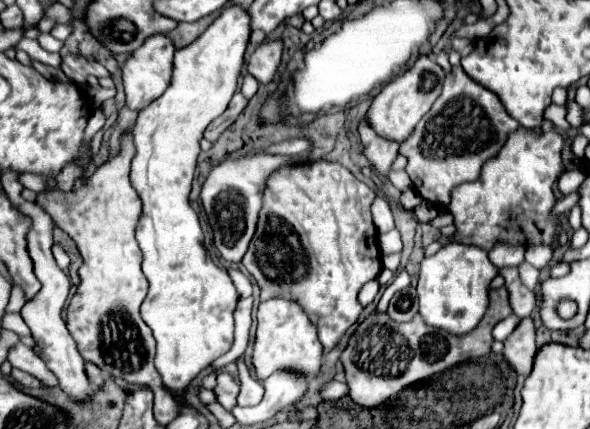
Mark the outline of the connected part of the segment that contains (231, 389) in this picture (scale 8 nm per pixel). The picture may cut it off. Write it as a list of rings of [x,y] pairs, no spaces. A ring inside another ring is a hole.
[[[218,374],[218,384],[214,388],[216,392],[216,398],[218,402],[226,408],[226,410],[232,410],[236,406],[236,396],[238,396],[238,382],[230,376],[230,374]]]

